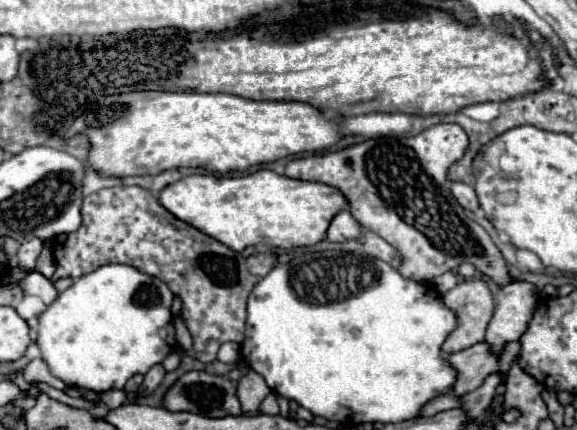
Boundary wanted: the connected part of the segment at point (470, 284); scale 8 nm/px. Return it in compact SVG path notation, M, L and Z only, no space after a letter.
M464 280L456 288L446 292L442 296L442 300L444 300L446 308L456 312L456 320L458 320L456 328L444 340L442 352L452 354L452 352L460 352L464 348L470 348L470 346L474 346L478 342L484 342L486 326L488 326L488 322L492 320L492 314L494 314L494 296L492 296L492 290L488 288L488 284L482 282L482 280Z

